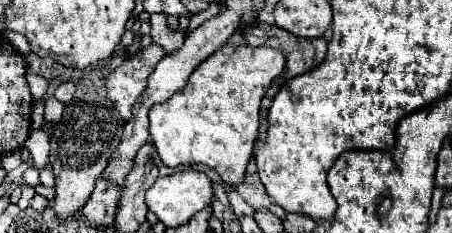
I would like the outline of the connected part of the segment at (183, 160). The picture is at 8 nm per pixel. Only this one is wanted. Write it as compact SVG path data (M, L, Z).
M225 43L209 55L191 73L183 91L177 91L167 103L149 111L151 139L157 145L161 161L167 167L191 163L207 165L215 169L227 185L237 187L253 155L261 99L283 69L285 55L271 47L235 47Z

